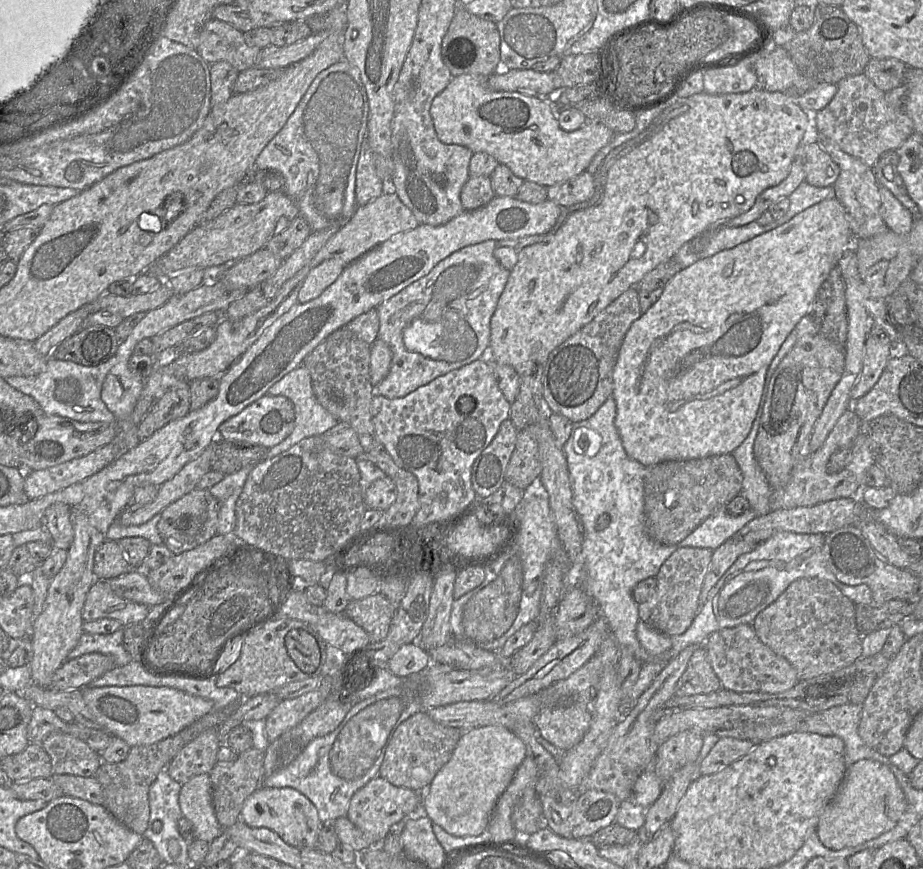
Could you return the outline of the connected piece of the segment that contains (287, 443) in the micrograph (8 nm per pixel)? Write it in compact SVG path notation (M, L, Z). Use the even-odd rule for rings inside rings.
M303 365L292 370L274 385L272 385L268 389L267 394L271 396L285 396L293 403L295 412L295 425L293 431L289 436L287 436L276 446L268 449L266 458L272 458L288 450L305 438L312 436L321 436L329 429L337 425L339 422L338 419L330 412L328 412L316 399L312 388L310 373L308 369Z

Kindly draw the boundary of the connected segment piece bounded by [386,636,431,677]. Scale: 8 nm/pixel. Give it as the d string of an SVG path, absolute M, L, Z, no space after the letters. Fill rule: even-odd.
M419 636L417 641L405 644L400 647L400 649L392 656L392 658L387 663L387 669L391 671L396 676L408 677L413 674L417 674L427 669L431 664L430 655L427 650L425 650L419 644Z

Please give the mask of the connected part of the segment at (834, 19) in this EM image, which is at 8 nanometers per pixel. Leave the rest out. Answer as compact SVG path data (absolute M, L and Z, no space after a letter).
M814 2L812 26L782 45L797 66L805 84L795 92L782 92L798 98L805 92L824 84L837 84L840 80L864 72L871 60L858 26L843 12L841 7Z

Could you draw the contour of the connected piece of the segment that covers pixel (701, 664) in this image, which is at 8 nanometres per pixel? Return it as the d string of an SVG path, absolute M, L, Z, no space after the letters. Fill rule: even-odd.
M698 646L676 684L674 696L709 694L721 688L721 682L709 662L706 649L704 646Z

